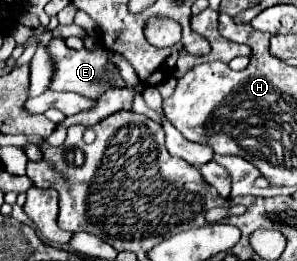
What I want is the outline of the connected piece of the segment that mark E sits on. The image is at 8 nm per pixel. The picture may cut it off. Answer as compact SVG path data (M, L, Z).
M55 37L49 43L49 51L51 51L51 55L55 59L55 67L57 67L55 77L51 81L53 91L73 91L73 93L79 93L87 99L95 99L95 97L101 97L111 87L125 87L127 85L119 73L113 73L107 69L107 51L101 47L93 49L93 51L89 51L89 49L75 51L75 49L69 49L63 39Z

